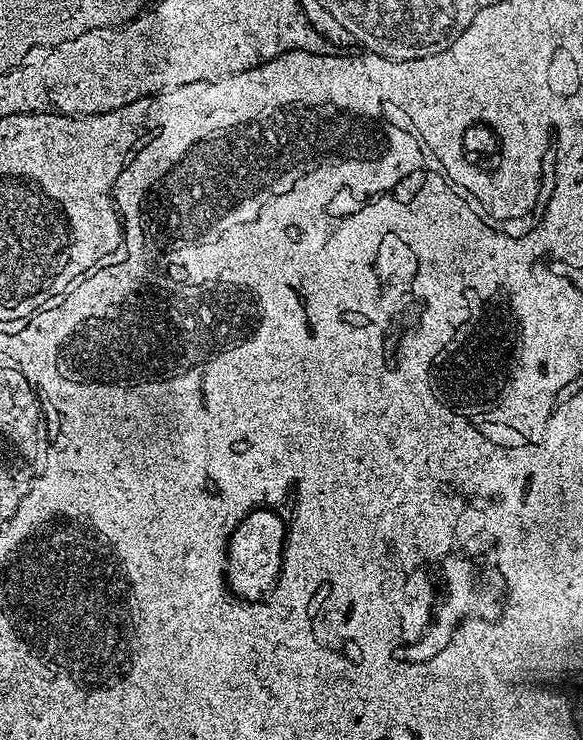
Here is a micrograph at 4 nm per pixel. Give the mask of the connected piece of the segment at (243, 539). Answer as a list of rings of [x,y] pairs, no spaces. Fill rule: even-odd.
[[[257,506],[249,508],[235,524],[232,533],[228,535],[228,545],[224,548],[224,583],[228,591],[242,600],[258,600],[268,595],[280,576],[280,567],[284,557],[284,537],[288,534],[285,517],[279,516],[272,506]]]

